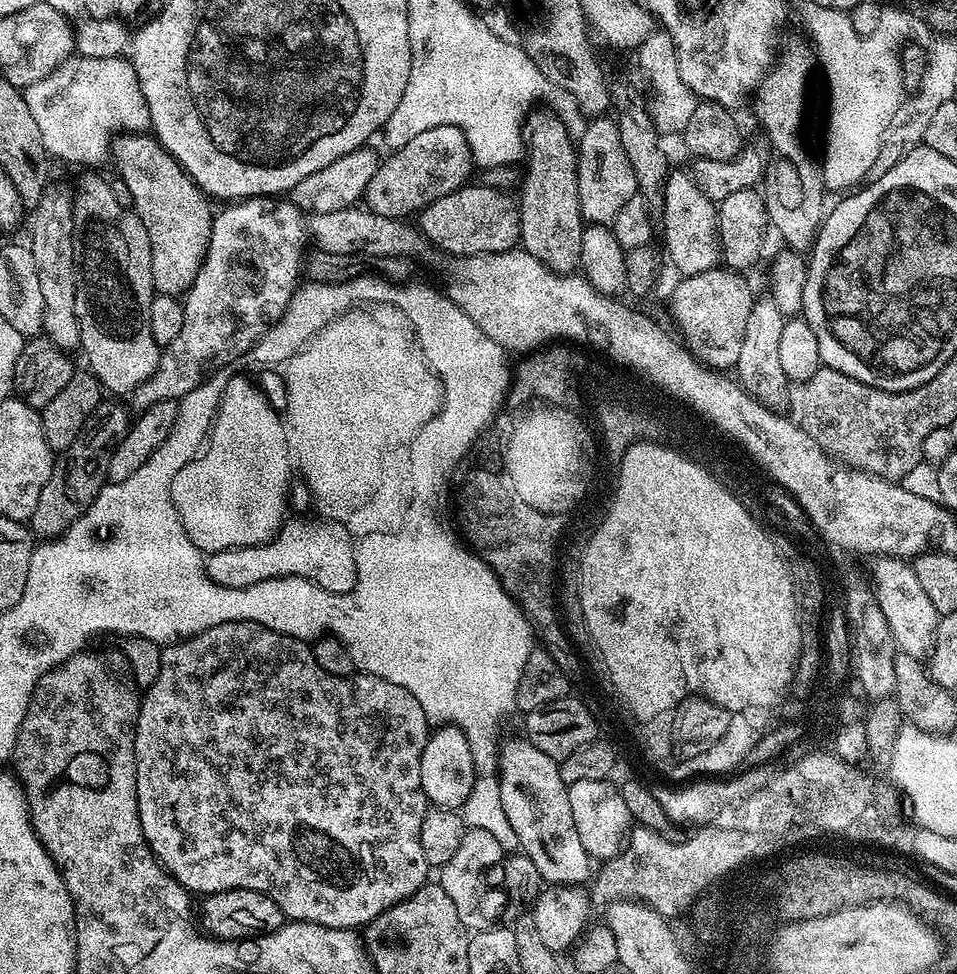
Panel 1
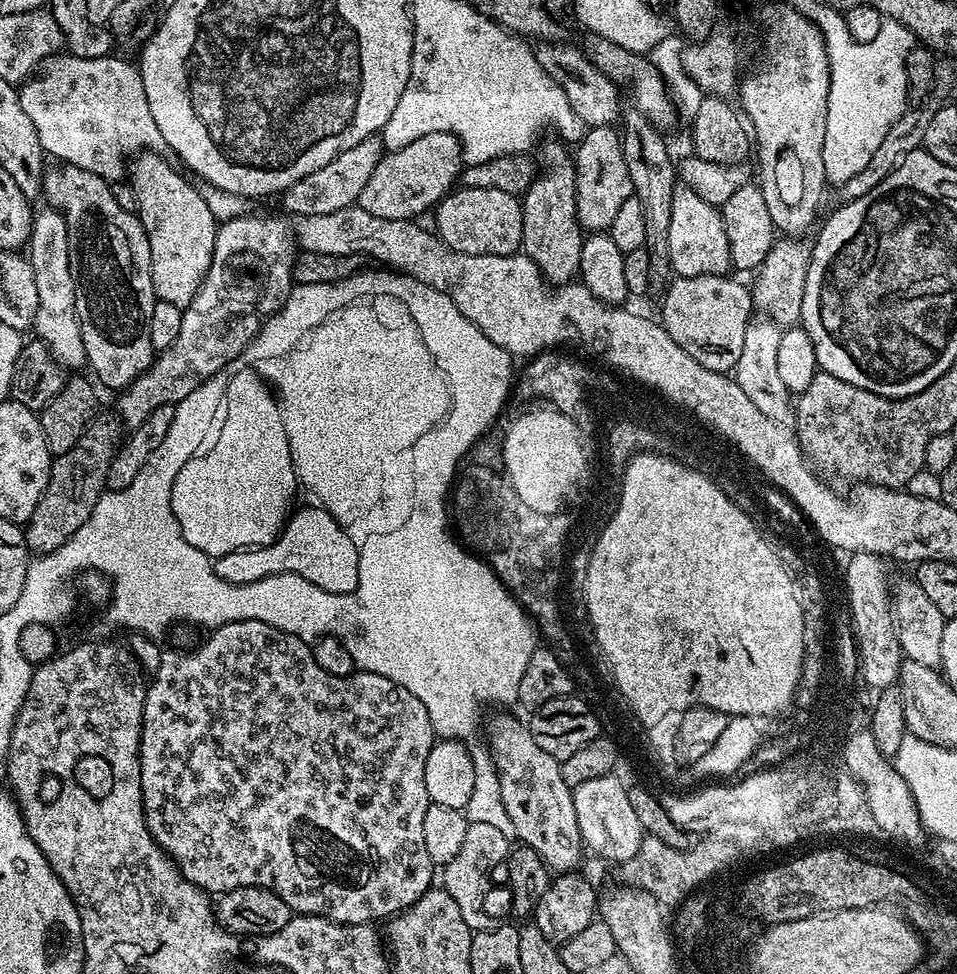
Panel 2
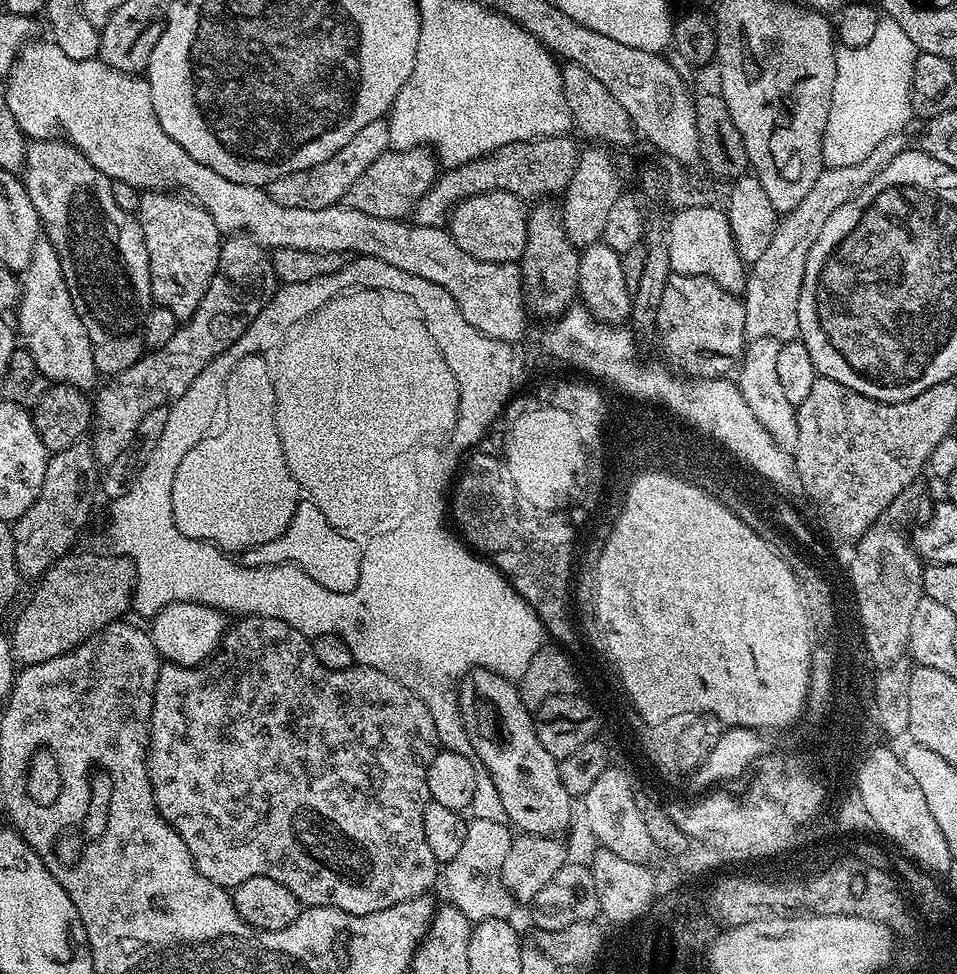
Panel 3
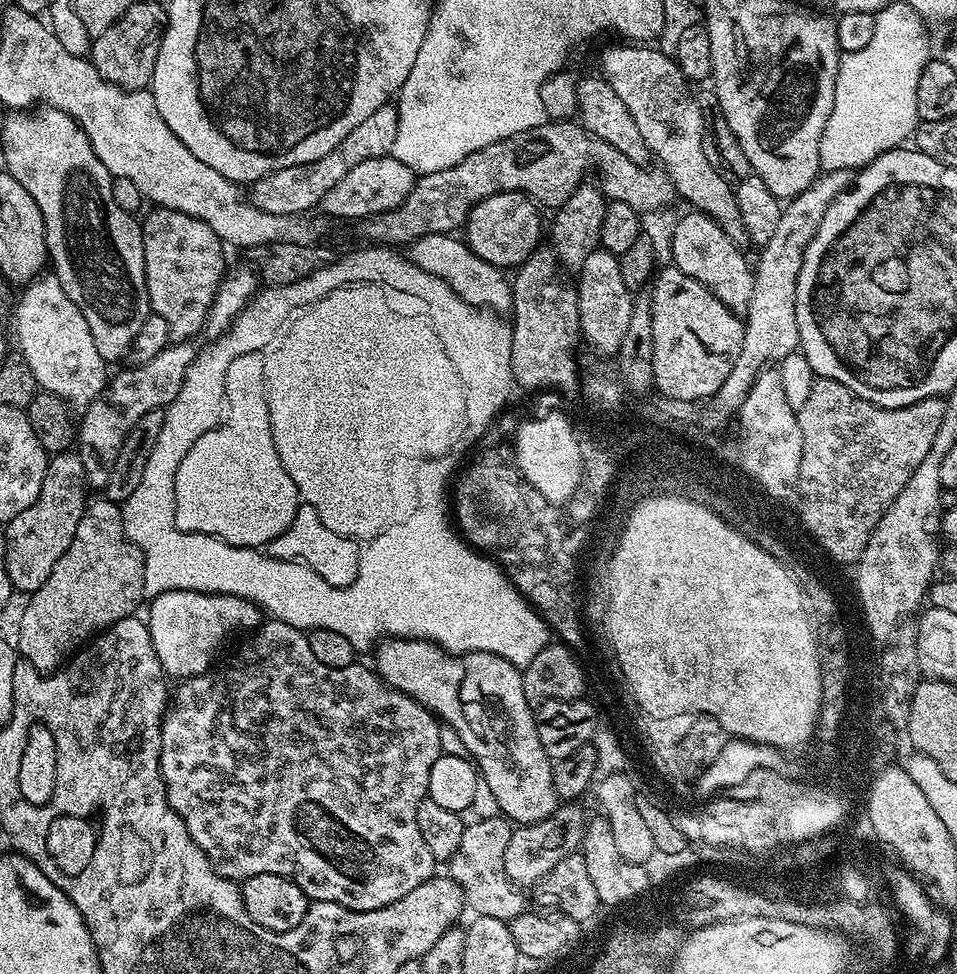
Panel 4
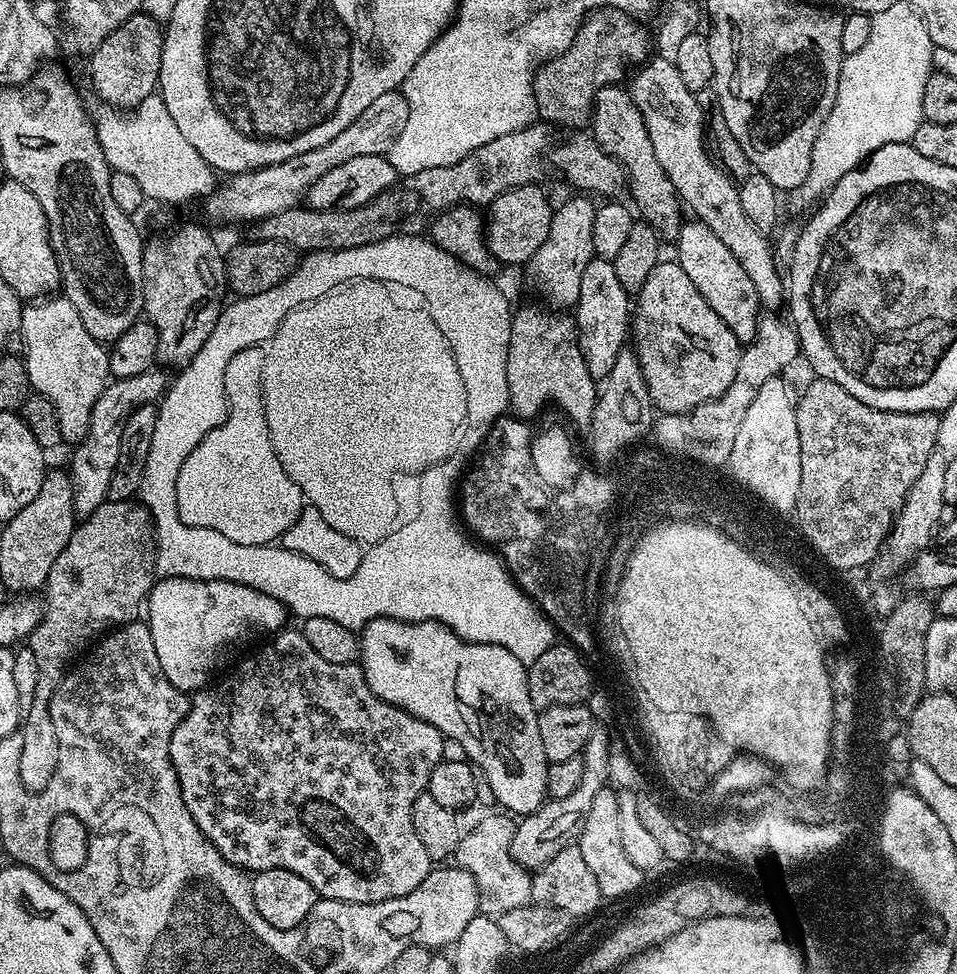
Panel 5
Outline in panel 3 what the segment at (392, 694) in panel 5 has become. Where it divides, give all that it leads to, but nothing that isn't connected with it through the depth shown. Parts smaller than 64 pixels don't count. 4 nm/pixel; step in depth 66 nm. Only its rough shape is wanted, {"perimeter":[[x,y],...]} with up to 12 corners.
{"perimeter":[[478,668],[464,729],[509,821],[560,834],[574,800],[517,685]]}

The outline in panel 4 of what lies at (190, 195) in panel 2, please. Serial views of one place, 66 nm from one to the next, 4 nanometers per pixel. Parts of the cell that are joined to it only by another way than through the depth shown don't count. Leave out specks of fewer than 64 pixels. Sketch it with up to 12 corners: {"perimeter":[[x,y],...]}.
{"perimeter":[[142,220],[148,303],[172,340],[204,331],[226,271],[206,222]]}

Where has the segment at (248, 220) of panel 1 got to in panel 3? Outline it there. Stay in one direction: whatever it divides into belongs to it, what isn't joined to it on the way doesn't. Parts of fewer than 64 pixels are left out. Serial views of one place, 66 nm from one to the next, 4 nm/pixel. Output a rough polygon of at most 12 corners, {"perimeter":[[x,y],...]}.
{"perimeter":[[247,234],[220,245],[198,310],[95,396],[106,466],[258,318],[278,281]]}

